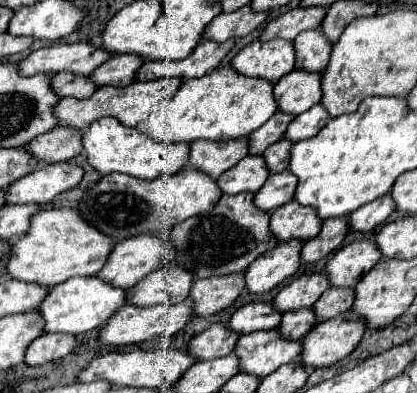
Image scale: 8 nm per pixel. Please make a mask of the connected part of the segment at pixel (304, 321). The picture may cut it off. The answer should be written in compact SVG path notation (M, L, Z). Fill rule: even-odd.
M300 308L294 312L284 312L278 332L288 340L300 340L316 324L312 308Z

